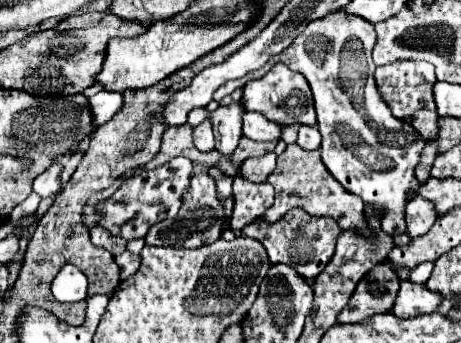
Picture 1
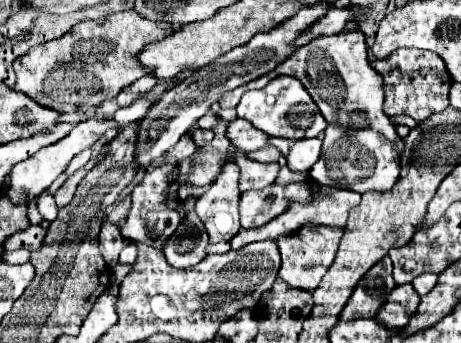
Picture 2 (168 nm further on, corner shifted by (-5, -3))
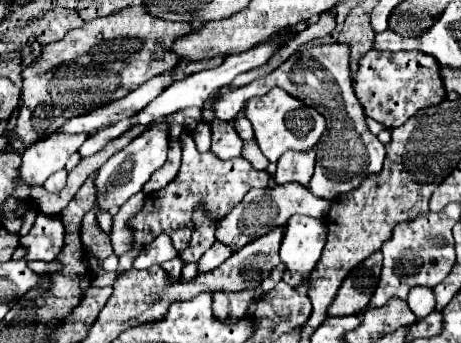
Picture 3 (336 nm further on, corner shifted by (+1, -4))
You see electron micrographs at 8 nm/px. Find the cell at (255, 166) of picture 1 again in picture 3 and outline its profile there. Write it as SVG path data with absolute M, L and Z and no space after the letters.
M187 131L181 133L181 141L185 145L183 145L183 161L181 161L181 169L179 169L177 177L169 185L165 185L163 189L145 197L143 209L135 217L129 219L129 229L133 229L133 249L119 257L117 271L109 273L105 269L99 269L93 275L95 287L113 285L117 281L117 273L129 271L133 259L145 249L145 245L149 245L161 233L167 233L173 241L173 247L177 251L183 251L191 239L191 231L195 229L195 221L193 221L195 209L201 209L213 221L221 221L223 217L229 215L229 211L237 203L243 201L243 197L247 195L249 189L255 189L255 187L265 189L267 187L267 183L269 183L267 171L253 169L253 165L249 165L249 161L243 161L241 157L221 161L211 151L197 153L197 147Z

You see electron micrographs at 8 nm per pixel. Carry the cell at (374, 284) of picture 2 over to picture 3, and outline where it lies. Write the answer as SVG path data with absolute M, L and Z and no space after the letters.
M373 253L363 263L359 263L341 283L333 303L327 309L327 315L341 317L341 315L361 313L361 309L367 307L377 287L379 273L381 273L381 261L383 261L383 255Z

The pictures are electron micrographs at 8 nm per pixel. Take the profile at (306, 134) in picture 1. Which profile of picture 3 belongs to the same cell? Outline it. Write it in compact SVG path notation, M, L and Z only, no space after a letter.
M315 151L311 153L283 153L281 159L277 161L277 173L275 173L275 183L285 185L285 183L299 183L307 185L313 177L313 167L315 167Z

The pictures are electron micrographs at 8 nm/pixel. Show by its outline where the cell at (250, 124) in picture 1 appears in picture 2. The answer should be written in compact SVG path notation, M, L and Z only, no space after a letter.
M241 118L229 122L227 138L241 152L259 150L259 148L267 146L271 140L271 136L263 136L263 132L259 132L253 124L247 124L247 120L241 120Z

